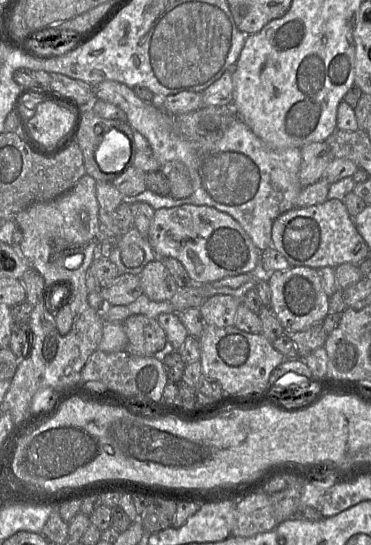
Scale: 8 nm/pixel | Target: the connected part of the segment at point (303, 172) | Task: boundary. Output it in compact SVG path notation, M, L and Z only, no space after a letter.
M327 142L310 143L300 148L301 166L299 180L303 187L322 179L329 163L334 159Z

